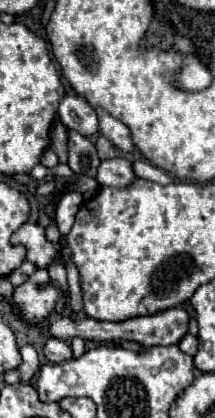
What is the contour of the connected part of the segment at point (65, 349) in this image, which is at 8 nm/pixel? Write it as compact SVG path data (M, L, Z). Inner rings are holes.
M49 338L45 342L45 356L49 362L65 362L69 358L73 358L73 352L71 352L71 346L59 338Z

